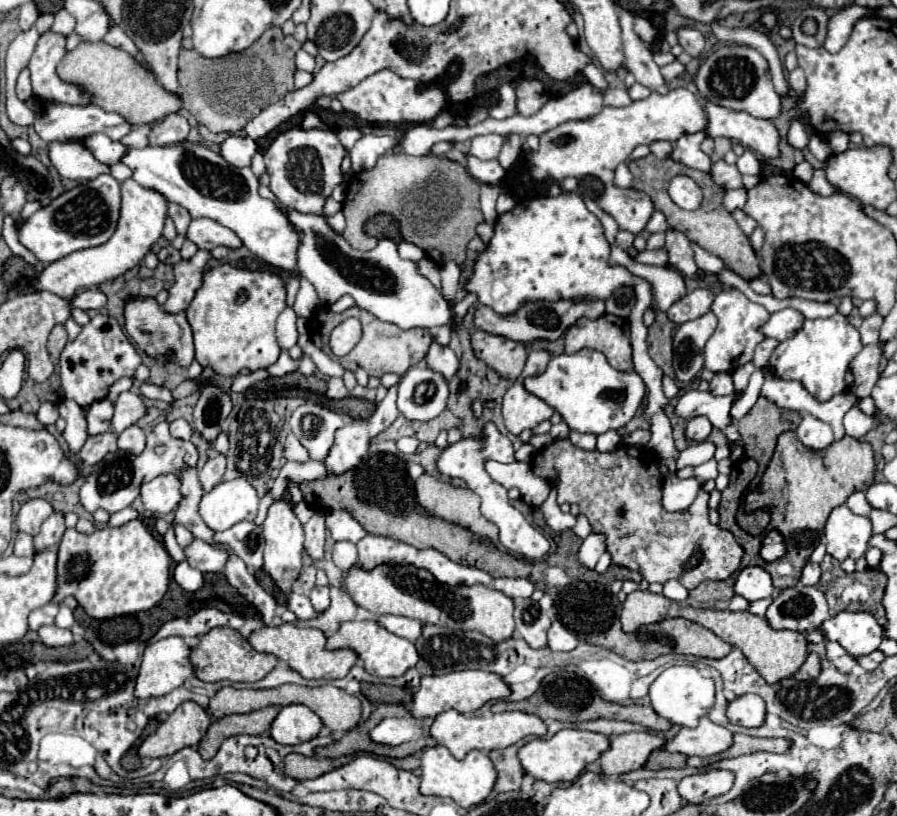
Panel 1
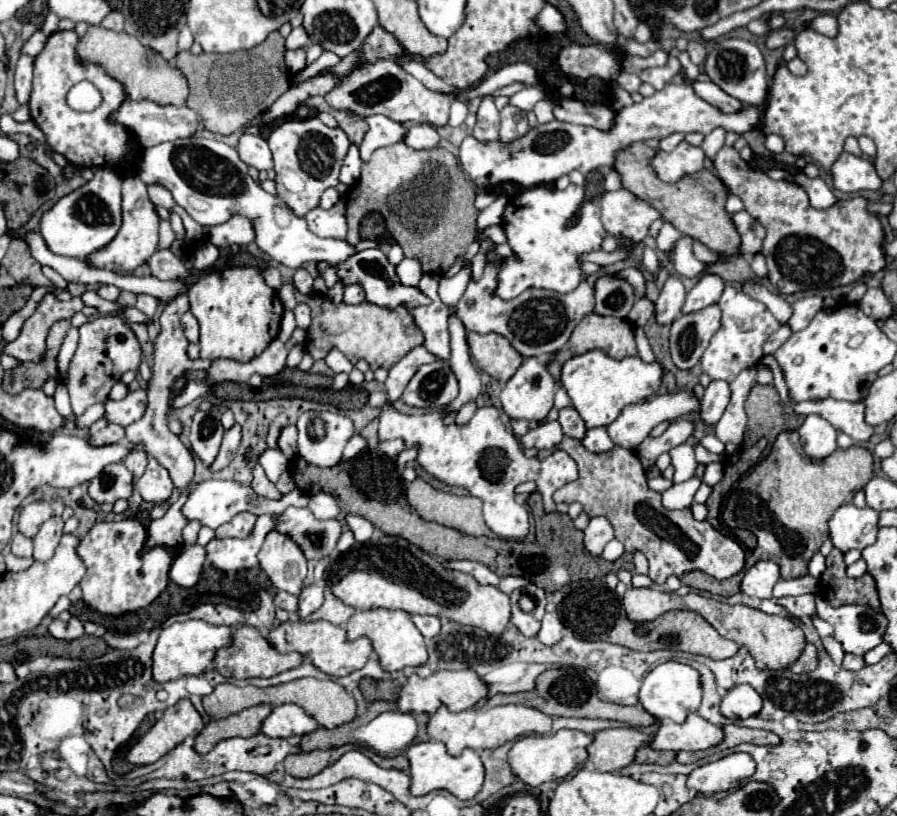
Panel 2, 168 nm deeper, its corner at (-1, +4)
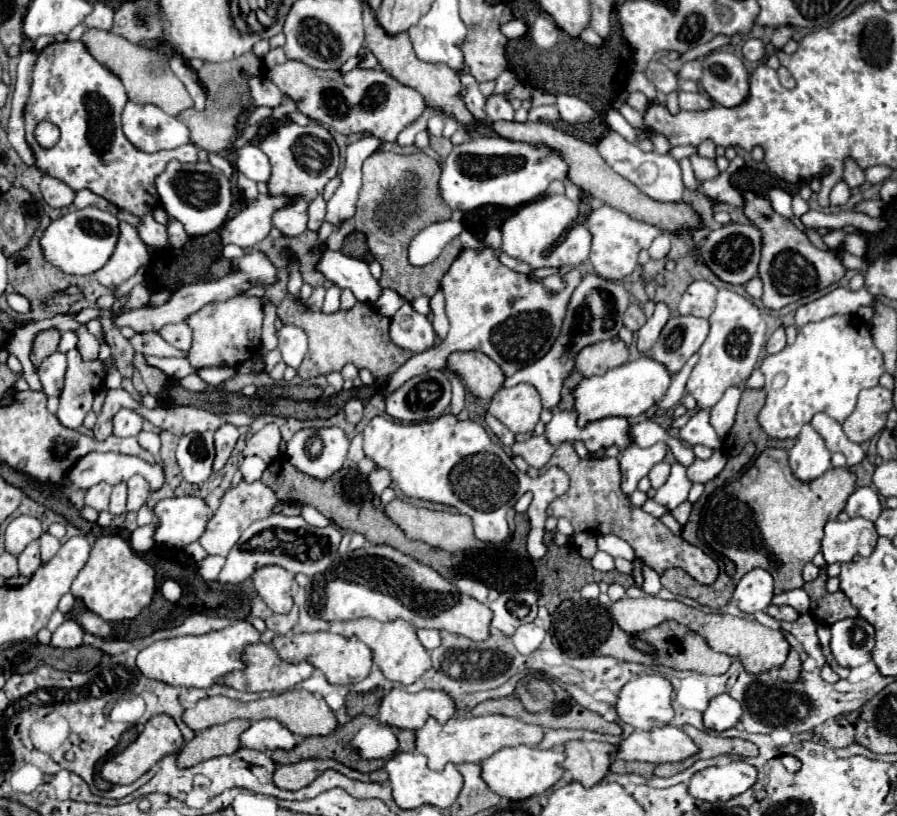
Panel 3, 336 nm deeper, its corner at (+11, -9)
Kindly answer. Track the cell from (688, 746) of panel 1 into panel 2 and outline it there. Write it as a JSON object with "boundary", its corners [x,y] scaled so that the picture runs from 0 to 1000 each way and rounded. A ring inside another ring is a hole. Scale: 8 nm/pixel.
{"boundary":[[[776,873],[767,875],[767,880],[760,887],[740,885],[736,887],[734,897],[729,900],[729,907],[725,914],[729,919],[787,919],[807,907],[807,897],[803,890],[792,887],[789,882],[780,880]]]}

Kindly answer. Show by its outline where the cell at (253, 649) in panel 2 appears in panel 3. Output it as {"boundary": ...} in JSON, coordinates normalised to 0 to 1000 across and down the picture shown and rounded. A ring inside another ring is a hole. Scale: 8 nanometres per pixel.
{"boundary":[[[281,788],[274,790],[270,798],[270,810],[272,810],[272,820],[270,822],[259,822],[254,827],[250,827],[250,839],[265,844],[265,847],[319,847],[323,842],[328,842],[330,837],[343,832],[350,825],[350,817],[346,813],[319,813],[314,810],[308,798],[301,790],[294,788]]]}

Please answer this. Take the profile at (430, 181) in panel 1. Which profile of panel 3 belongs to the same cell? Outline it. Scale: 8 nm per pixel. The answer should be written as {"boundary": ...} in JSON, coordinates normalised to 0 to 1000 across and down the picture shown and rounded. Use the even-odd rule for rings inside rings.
{"boundary":[[[419,185],[417,190],[412,190],[404,205],[406,217],[404,217],[401,241],[397,246],[397,263],[384,271],[379,278],[375,278],[375,283],[366,293],[366,303],[370,303],[370,306],[379,306],[384,293],[390,286],[406,286],[410,293],[412,310],[426,325],[426,339],[424,339],[426,352],[441,354],[453,369],[462,369],[468,362],[482,364],[491,354],[491,344],[495,335],[513,313],[515,298],[513,293],[502,295],[491,310],[491,315],[473,327],[457,325],[455,298],[459,288],[470,283],[473,278],[488,271],[499,271],[504,266],[504,256],[493,246],[493,239],[491,239],[491,227],[488,227],[491,210],[493,210],[491,202],[470,185],[459,190]],[[437,273],[439,278],[448,278],[448,281],[446,283],[435,281]],[[446,313],[453,313],[453,315],[446,315]]]}

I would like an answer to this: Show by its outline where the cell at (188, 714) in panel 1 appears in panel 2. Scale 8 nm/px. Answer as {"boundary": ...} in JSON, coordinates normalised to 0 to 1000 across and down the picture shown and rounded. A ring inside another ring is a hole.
{"boundary":[[[201,858],[183,870],[183,877],[140,922],[140,934],[161,939],[181,929],[196,917],[205,904],[223,900],[227,892],[225,877],[212,858]]]}

